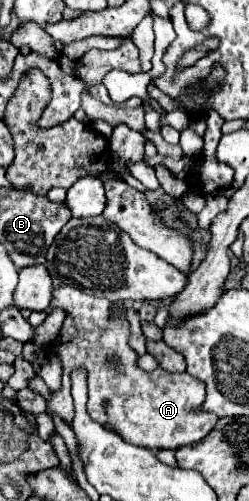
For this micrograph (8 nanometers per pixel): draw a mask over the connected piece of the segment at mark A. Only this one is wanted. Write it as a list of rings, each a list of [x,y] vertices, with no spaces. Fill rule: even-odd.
[[[56,286],[54,304],[50,308],[66,310],[62,332],[54,344],[64,366],[62,388],[58,392],[52,392],[38,376],[30,382],[30,388],[48,400],[48,414],[56,412],[62,420],[68,422],[74,418],[70,396],[70,372],[78,366],[86,366],[90,416],[94,416],[94,420],[98,420],[100,424],[112,428],[126,442],[150,450],[176,450],[206,438],[216,426],[218,416],[200,408],[206,396],[206,386],[202,384],[202,380],[186,372],[170,374],[162,368],[156,368],[154,372],[140,370],[136,366],[138,354],[128,344],[128,322],[122,316],[110,318],[110,306],[112,302],[78,292],[78,288]]]

